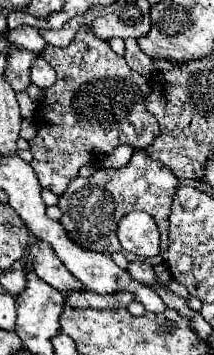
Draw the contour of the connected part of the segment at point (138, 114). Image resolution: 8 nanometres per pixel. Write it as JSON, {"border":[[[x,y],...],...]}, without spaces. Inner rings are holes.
{"border":[[[81,29],[73,43],[65,49],[45,45],[43,59],[51,63],[57,73],[57,81],[45,89],[45,99],[35,113],[35,125],[39,129],[37,137],[29,141],[33,161],[31,167],[39,175],[41,187],[63,195],[69,183],[77,177],[77,171],[97,159],[99,155],[109,155],[119,145],[131,145],[133,149],[147,149],[159,137],[159,125],[155,115],[145,109],[145,97],[149,93],[149,79],[131,71],[123,57],[115,55],[107,41],[95,37],[89,29]]]}

